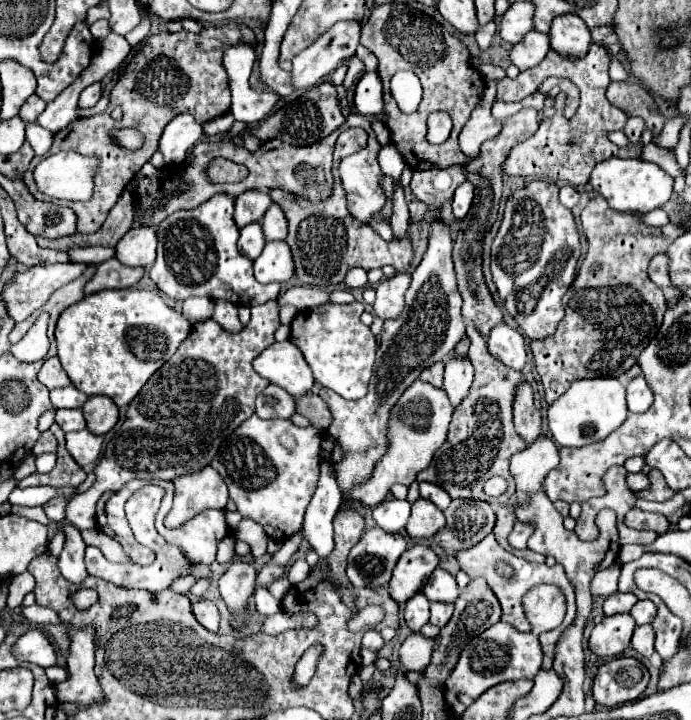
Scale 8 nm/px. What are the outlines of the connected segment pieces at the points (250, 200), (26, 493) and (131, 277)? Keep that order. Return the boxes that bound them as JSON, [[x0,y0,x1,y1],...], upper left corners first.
[[233,190,271,228],[9,486,75,506],[85,258,143,294]]

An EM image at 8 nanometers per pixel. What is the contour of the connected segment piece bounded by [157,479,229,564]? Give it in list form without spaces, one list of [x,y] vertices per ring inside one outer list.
[[[159,480],[157,482],[161,488],[165,488],[165,496],[161,502],[161,508],[157,512],[157,532],[171,544],[177,546],[189,564],[213,564],[215,562],[215,552],[217,552],[217,544],[229,534],[229,526],[225,522],[225,512],[223,510],[205,510],[203,514],[197,514],[191,522],[187,522],[187,526],[181,526],[179,530],[167,530],[163,526],[163,518],[165,514],[171,510],[171,502],[173,502],[173,486],[167,480]]]

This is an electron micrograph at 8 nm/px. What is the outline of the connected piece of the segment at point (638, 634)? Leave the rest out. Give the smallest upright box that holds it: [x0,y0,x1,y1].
[633,624,655,658]

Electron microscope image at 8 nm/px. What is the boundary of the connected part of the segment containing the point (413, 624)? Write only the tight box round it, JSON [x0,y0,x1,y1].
[405,592,429,632]

